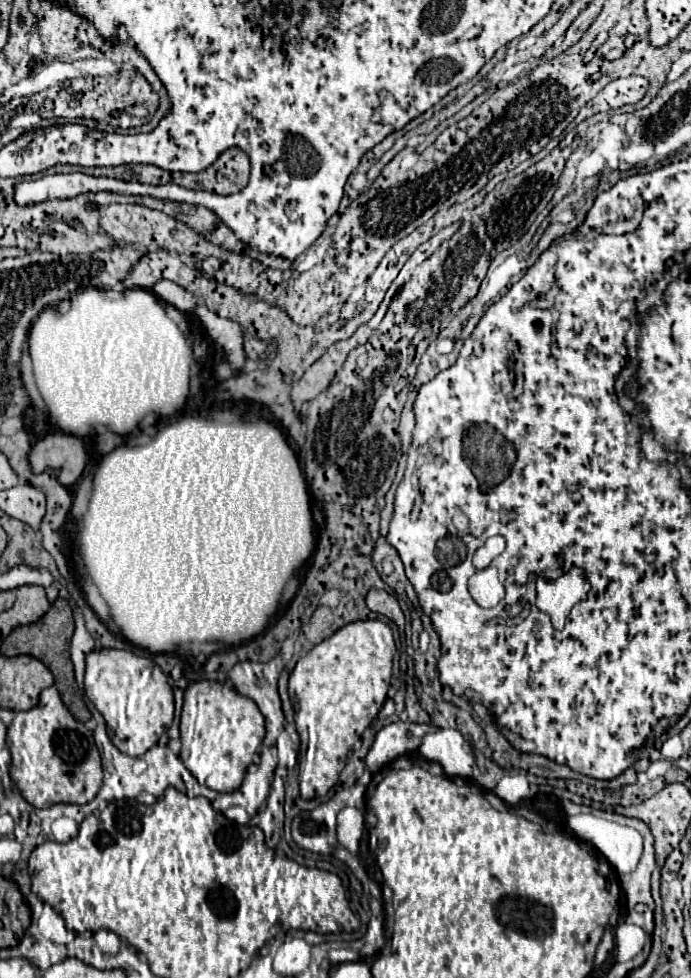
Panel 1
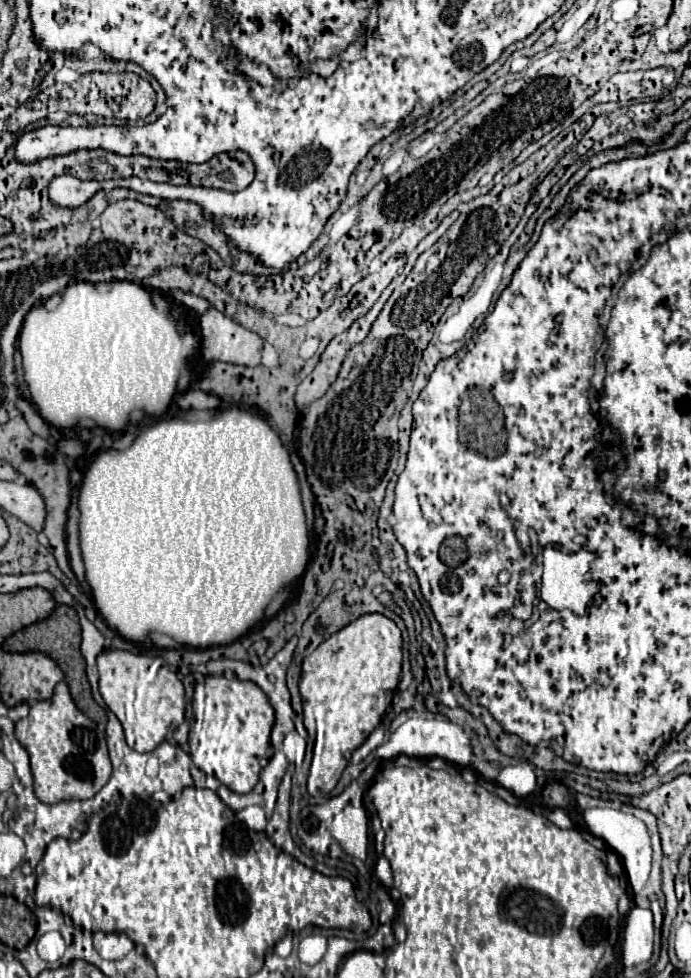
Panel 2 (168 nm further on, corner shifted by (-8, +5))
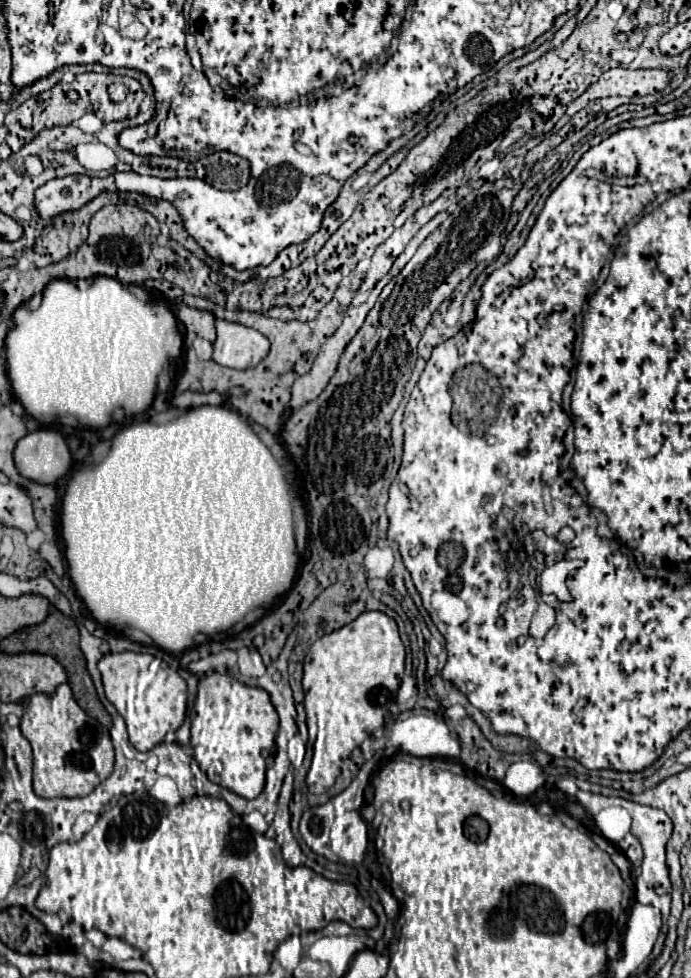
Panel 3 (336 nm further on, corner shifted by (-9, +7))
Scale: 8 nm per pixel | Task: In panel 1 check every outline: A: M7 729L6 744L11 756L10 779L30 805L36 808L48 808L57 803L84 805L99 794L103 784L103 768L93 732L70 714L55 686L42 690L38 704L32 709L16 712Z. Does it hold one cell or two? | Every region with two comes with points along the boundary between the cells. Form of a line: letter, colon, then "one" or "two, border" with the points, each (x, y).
A: one

